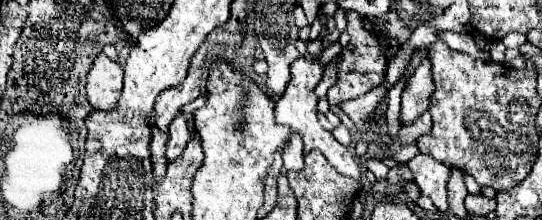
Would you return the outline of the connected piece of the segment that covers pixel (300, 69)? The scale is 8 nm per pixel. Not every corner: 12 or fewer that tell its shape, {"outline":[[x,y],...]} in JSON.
{"outline":[[304,57],[276,103],[276,121],[298,131],[338,173],[360,179],[348,147],[320,125],[314,89],[324,67]]}

